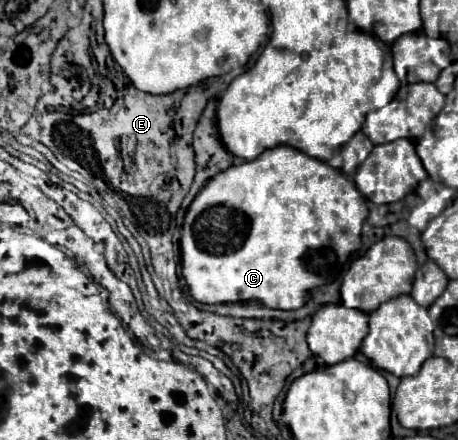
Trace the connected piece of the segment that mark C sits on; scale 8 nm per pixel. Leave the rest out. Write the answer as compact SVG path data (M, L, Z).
M278 145L278 147L272 147L272 149L264 151L260 157L256 157L252 161L244 161L240 165L228 167L228 171L220 171L220 175L216 175L216 179L210 179L200 189L200 195L196 195L196 199L192 201L192 207L188 207L186 217L184 217L184 225L182 225L182 237L180 237L182 275L188 283L190 295L200 303L258 301L268 309L294 311L294 309L300 309L306 303L306 299L308 299L308 295L314 287L328 285L344 273L344 265L348 265L350 255L362 247L360 231L362 231L362 223L364 223L366 217L368 217L368 205L366 205L366 199L362 197L362 193L358 191L354 181L346 179L338 169L330 167L328 163L324 163L320 159L308 157L308 155L304 155L302 151L298 151L290 145Z

